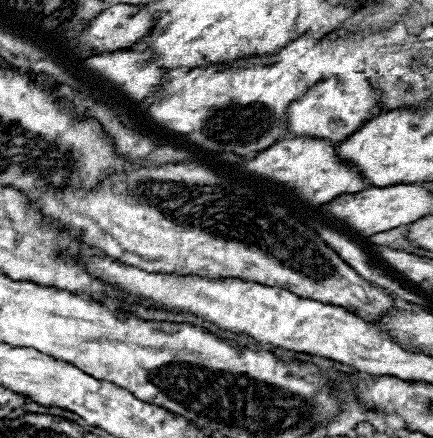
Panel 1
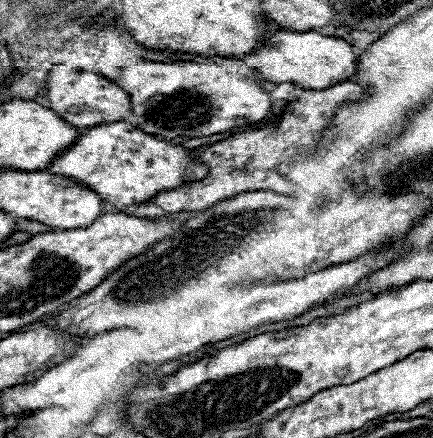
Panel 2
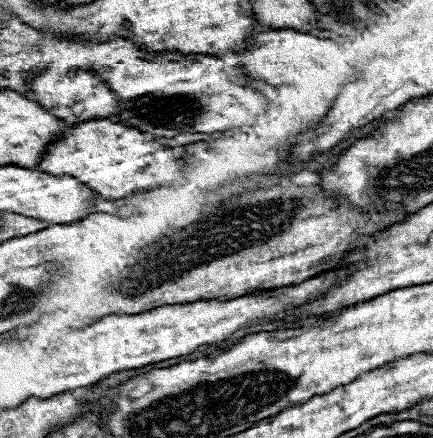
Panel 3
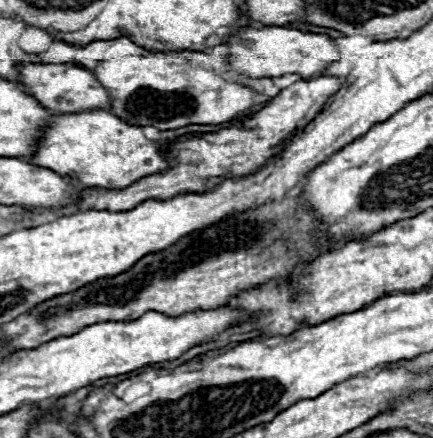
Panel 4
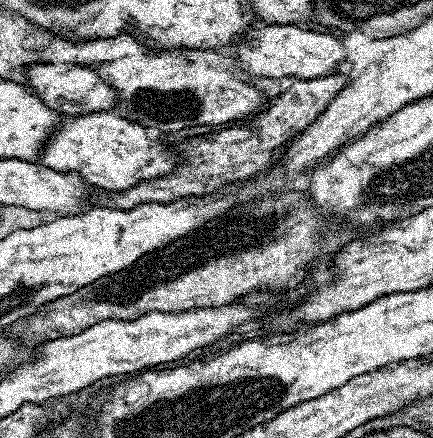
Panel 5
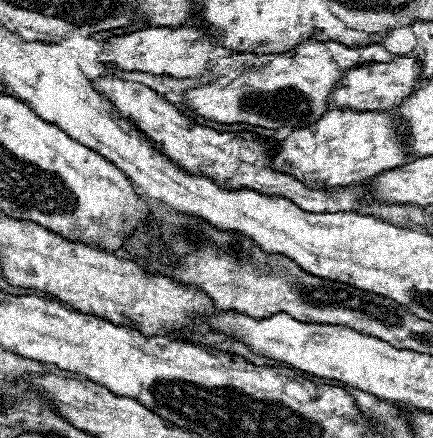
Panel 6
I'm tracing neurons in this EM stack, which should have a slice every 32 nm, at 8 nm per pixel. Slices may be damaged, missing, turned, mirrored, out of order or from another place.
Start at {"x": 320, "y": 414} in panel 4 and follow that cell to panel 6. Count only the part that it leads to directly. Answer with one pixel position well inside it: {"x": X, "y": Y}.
{"x": 127, "y": 429}

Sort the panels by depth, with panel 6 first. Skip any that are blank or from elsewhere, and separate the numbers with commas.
6, 4, 5, 3, 1, 2

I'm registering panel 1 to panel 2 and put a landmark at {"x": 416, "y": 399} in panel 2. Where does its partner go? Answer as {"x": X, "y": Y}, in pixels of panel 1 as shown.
{"x": 31, "y": 394}

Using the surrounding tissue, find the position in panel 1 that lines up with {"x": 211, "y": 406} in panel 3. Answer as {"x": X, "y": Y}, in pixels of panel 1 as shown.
{"x": 235, "y": 399}

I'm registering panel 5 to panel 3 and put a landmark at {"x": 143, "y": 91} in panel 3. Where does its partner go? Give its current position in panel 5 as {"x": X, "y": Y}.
{"x": 149, "y": 86}

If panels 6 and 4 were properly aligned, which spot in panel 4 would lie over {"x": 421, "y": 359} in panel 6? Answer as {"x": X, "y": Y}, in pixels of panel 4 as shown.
{"x": 11, "y": 359}

